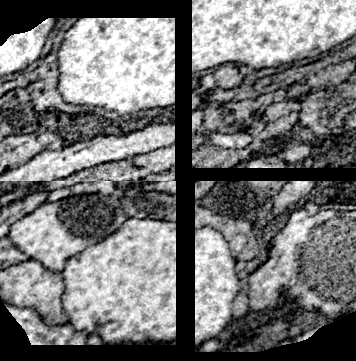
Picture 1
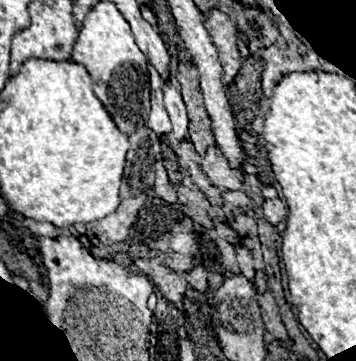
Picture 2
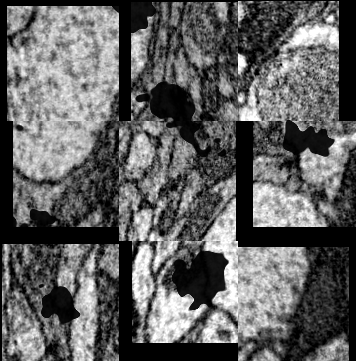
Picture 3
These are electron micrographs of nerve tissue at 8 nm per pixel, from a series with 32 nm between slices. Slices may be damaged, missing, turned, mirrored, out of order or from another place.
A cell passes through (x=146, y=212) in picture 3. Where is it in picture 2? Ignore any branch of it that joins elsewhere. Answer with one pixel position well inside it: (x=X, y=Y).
(x=178, y=114)

